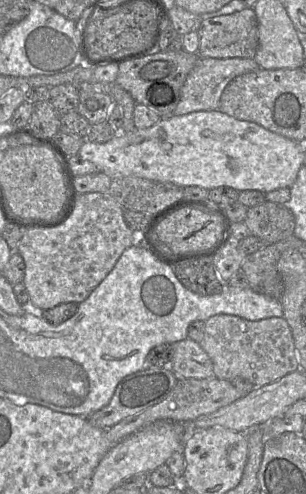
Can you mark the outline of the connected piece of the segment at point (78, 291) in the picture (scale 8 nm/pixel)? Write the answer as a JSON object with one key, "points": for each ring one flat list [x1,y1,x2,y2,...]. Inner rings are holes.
{"points":[[108,192,80,194,74,212,65,224,51,229,23,230,17,253,24,261,22,283,29,294,31,306,45,310,62,303,83,302,112,271,122,253,139,242,141,244,140,234,138,237,128,227,123,211,121,205]]}

